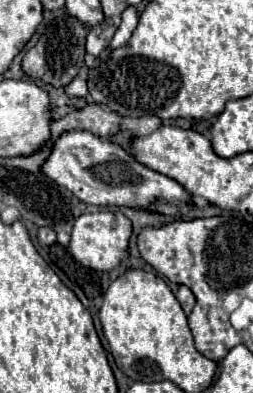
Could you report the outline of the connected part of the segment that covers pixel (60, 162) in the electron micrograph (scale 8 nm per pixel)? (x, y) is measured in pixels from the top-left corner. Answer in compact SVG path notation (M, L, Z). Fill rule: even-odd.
M69 131L55 141L53 153L43 165L43 173L57 185L67 187L83 203L93 205L117 205L117 207L145 207L159 199L191 203L189 193L171 177L165 177L145 165L133 155L121 149L109 139L101 139L89 131Z

